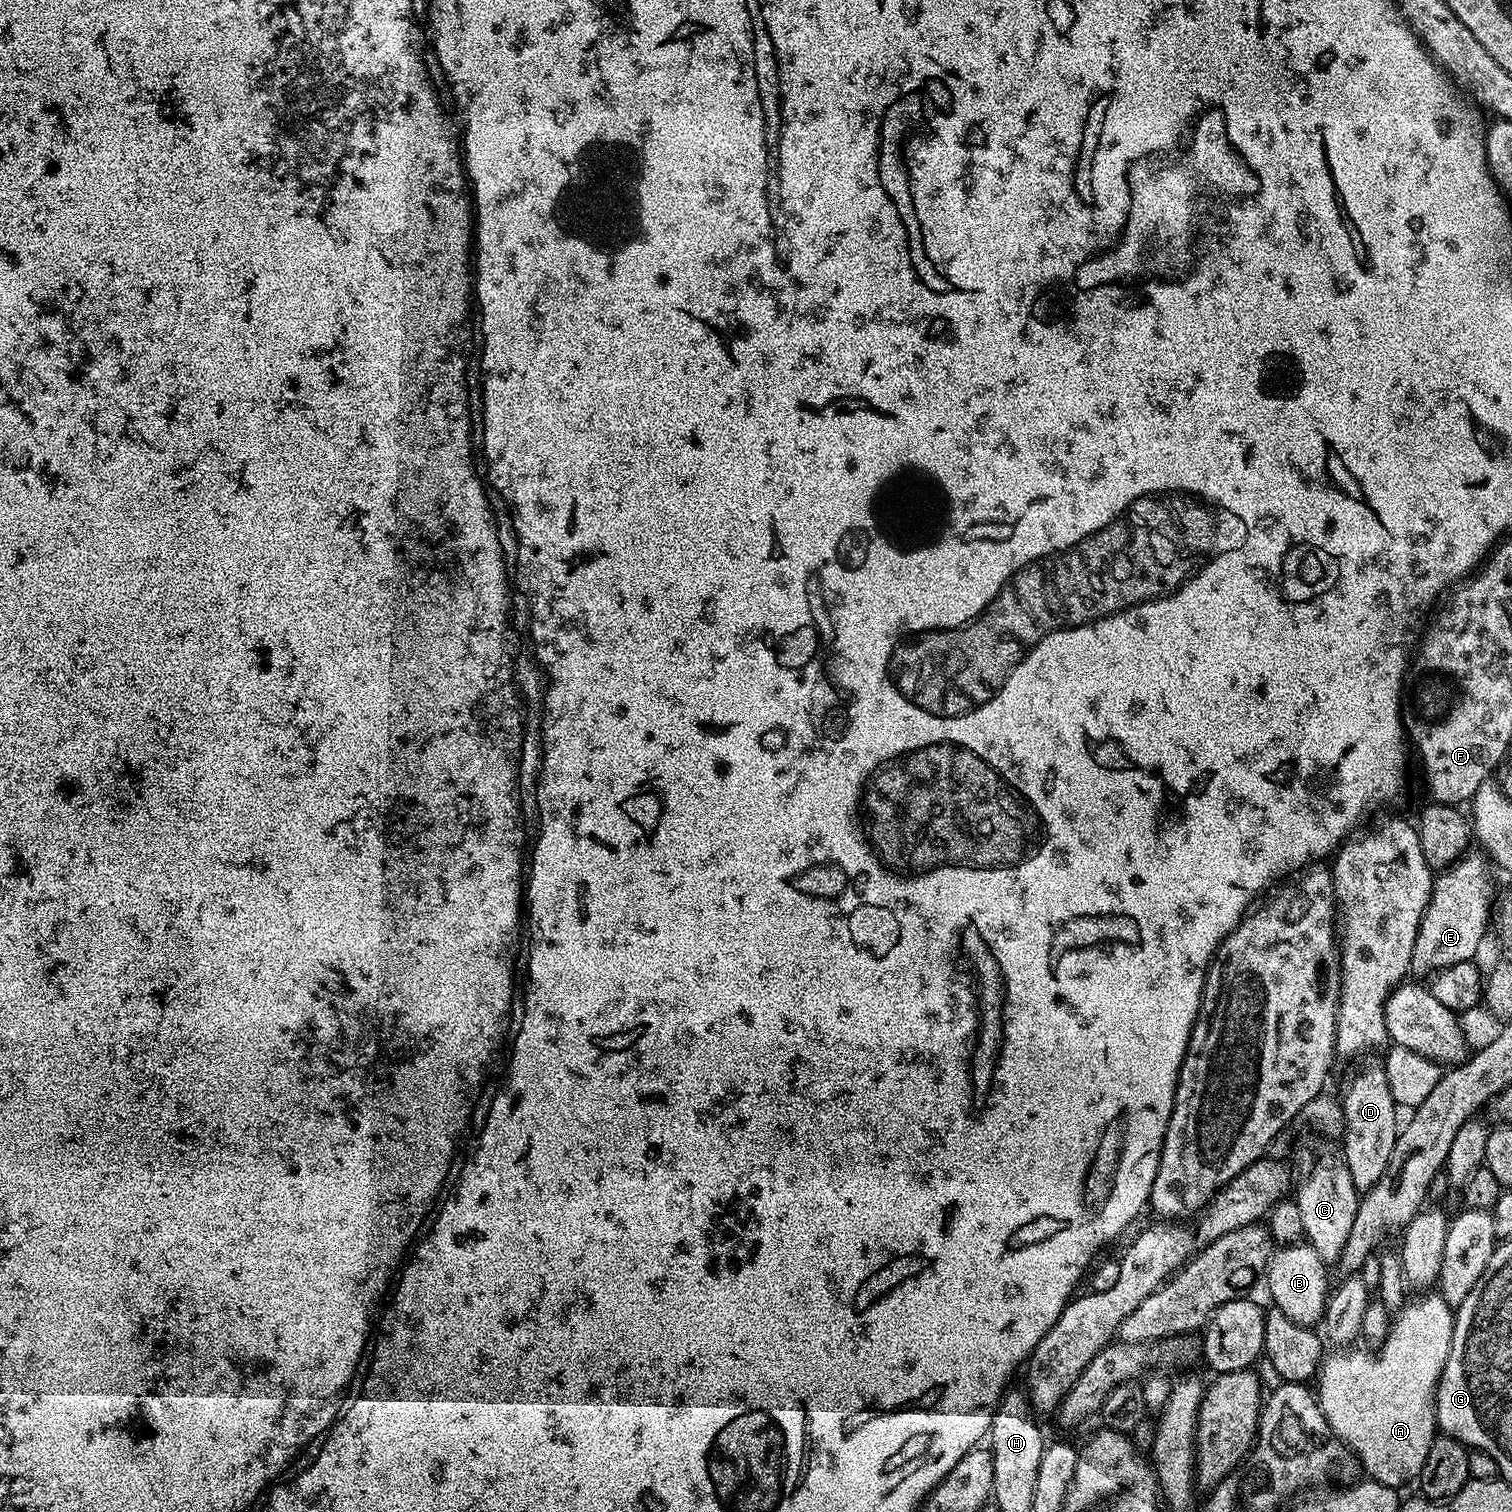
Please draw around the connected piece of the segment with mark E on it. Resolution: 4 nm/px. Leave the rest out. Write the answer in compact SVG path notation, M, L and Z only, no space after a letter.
M1469 851L1435 877L1430 902L1418 926L1418 938L1414 938L1414 954L1410 969L1413 977L1431 977L1448 966L1472 960L1476 956L1474 954L1479 950L1480 943L1488 932L1493 872L1489 857L1476 852Z

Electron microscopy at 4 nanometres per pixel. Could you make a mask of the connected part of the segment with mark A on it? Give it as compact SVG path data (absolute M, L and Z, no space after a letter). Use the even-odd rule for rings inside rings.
M1420 1294L1417 1300L1408 1300L1404 1308L1401 1309L1399 1315L1391 1321L1388 1336L1384 1339L1384 1343L1379 1345L1375 1350L1369 1350L1367 1347L1357 1346L1349 1347L1347 1350L1336 1350L1333 1354L1325 1355L1318 1373L1318 1381L1320 1380L1320 1388L1318 1387L1318 1399L1320 1401L1320 1409L1326 1418L1326 1422L1330 1426L1330 1430L1339 1440L1341 1440L1350 1451L1355 1452L1357 1458L1360 1459L1360 1467L1371 1479L1376 1480L1379 1484L1385 1484L1391 1488L1399 1489L1400 1484L1408 1484L1417 1479L1422 1470L1422 1466L1426 1462L1426 1454L1430 1454L1430 1446L1432 1439L1438 1434L1438 1425L1436 1422L1436 1387L1440 1381L1442 1370L1448 1361L1448 1355L1452 1349L1452 1326L1454 1323L1454 1310L1447 1304L1444 1297L1439 1294ZM1360 1408L1384 1408L1377 1416L1372 1416L1369 1420L1364 1420L1360 1424Z

